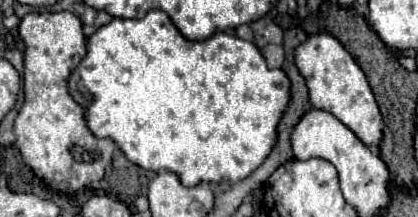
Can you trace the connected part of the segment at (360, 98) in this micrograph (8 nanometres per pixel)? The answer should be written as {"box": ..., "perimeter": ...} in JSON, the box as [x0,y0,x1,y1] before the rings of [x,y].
{"box":[294,33,382,145],"perimeter":[[[330,33],[310,35],[304,43],[296,47],[294,61],[302,77],[306,79],[312,107],[326,109],[338,117],[346,127],[350,127],[364,145],[378,145],[382,139],[382,115],[374,101],[372,89],[352,59],[352,55],[342,47],[342,43]]]}

